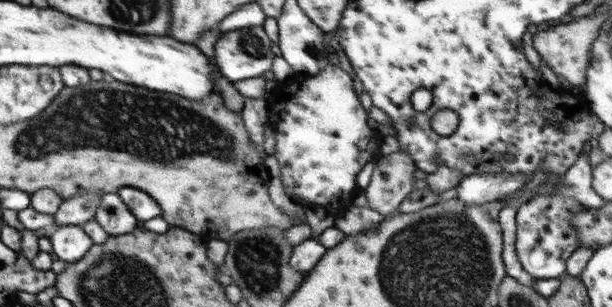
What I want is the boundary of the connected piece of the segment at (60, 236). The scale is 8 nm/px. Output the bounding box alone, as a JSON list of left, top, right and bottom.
[50,225,94,264]

